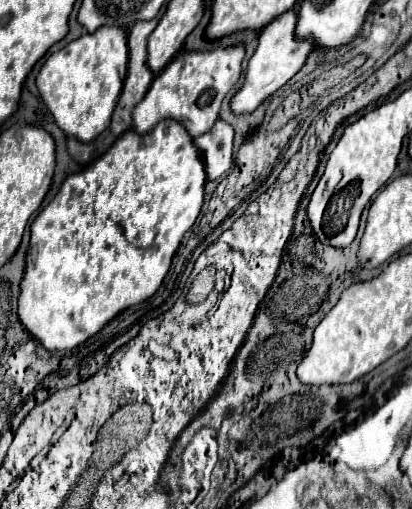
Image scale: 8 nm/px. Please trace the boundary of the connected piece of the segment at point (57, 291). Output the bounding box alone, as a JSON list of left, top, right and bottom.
[19,120,207,352]

